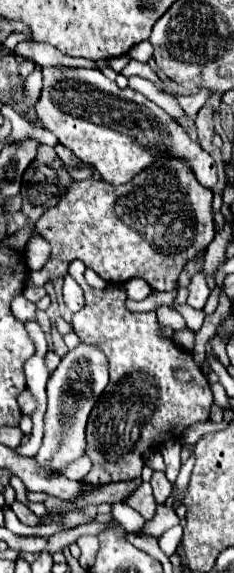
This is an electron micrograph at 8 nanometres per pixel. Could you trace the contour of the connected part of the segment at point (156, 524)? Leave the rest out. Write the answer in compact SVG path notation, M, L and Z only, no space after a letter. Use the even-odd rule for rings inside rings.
M158 506L156 514L150 521L146 521L142 533L158 538L164 531L180 523L174 506Z

